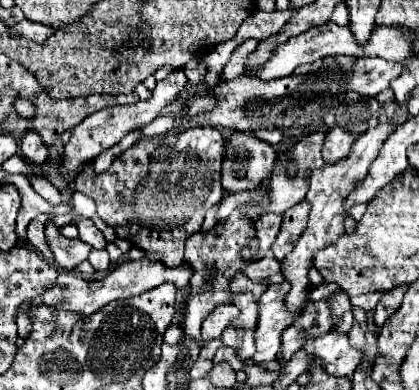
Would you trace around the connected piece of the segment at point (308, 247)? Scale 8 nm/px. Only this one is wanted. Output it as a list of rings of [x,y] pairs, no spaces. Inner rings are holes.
[[[381,108],[381,118],[379,118],[379,124],[375,128],[369,128],[365,134],[361,134],[353,148],[351,148],[351,154],[349,158],[345,160],[339,160],[337,164],[325,164],[323,168],[319,170],[311,170],[311,178],[309,178],[309,192],[307,192],[307,200],[311,202],[311,212],[309,212],[309,222],[307,222],[307,228],[305,232],[301,234],[301,238],[297,240],[295,248],[285,256],[283,264],[281,264],[281,272],[283,272],[283,278],[291,284],[291,290],[289,294],[285,296],[285,304],[289,308],[289,312],[297,314],[305,302],[307,302],[307,294],[309,294],[309,268],[313,266],[313,252],[319,252],[321,248],[333,244],[333,240],[339,240],[343,234],[345,234],[345,228],[343,228],[343,198],[345,194],[349,192],[349,188],[355,186],[355,182],[363,180],[367,176],[367,170],[371,166],[371,162],[377,158],[379,150],[381,150],[381,144],[387,140],[387,136],[393,132],[393,126],[387,122],[385,118],[385,108]]]

